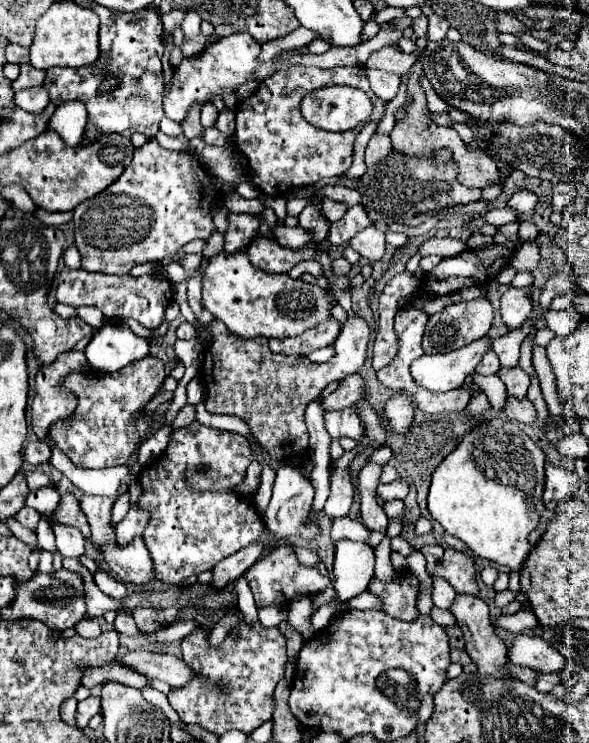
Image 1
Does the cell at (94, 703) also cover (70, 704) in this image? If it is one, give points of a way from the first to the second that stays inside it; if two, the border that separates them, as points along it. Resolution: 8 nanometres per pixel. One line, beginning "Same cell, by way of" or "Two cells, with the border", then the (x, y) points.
Two cells, with the border (74, 726), (74, 715), (76, 713), (77, 705), (79, 702)

